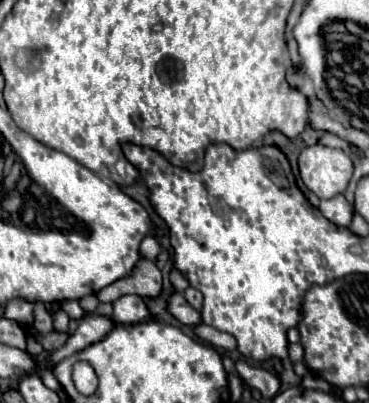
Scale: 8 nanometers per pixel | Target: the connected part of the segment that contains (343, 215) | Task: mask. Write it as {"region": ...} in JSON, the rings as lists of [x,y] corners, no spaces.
{"region":[[[337,194],[329,200],[321,200],[319,204],[319,210],[321,214],[331,220],[333,224],[337,226],[349,226],[351,224],[351,218],[353,218],[353,208],[351,204],[345,200],[343,194]]]}

